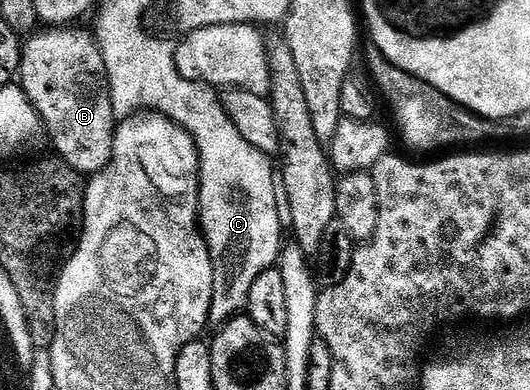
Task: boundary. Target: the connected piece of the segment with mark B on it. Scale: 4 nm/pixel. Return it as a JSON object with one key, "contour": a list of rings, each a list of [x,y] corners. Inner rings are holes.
{"contour":[[[48,28],[45,34],[36,32],[23,43],[18,82],[39,116],[46,134],[52,137],[59,157],[85,176],[95,176],[108,167],[112,145],[116,139],[118,119],[108,91],[108,73],[99,45],[91,33],[76,28]]]}

